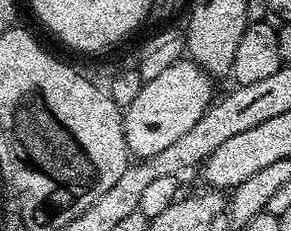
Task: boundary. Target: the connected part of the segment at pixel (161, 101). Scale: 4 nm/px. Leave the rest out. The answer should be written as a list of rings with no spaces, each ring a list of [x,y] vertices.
[[[193,62],[173,64],[168,66],[168,70],[164,70],[164,74],[145,81],[140,94],[136,94],[136,98],[132,98],[132,102],[126,107],[122,117],[127,149],[135,157],[141,158],[157,154],[158,151],[166,149],[172,142],[176,142],[176,138],[180,138],[191,126],[196,126],[196,122],[200,122],[200,118],[210,107],[212,103],[210,83],[212,83],[211,77]]]

